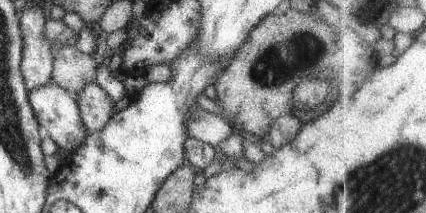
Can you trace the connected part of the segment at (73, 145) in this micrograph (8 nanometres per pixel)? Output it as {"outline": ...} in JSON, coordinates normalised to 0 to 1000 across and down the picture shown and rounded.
{"outline":[[[106,390],[66,441],[92,587],[131,667],[138,718],[162,732],[192,685],[207,629],[188,545],[178,451],[131,390]]]}

